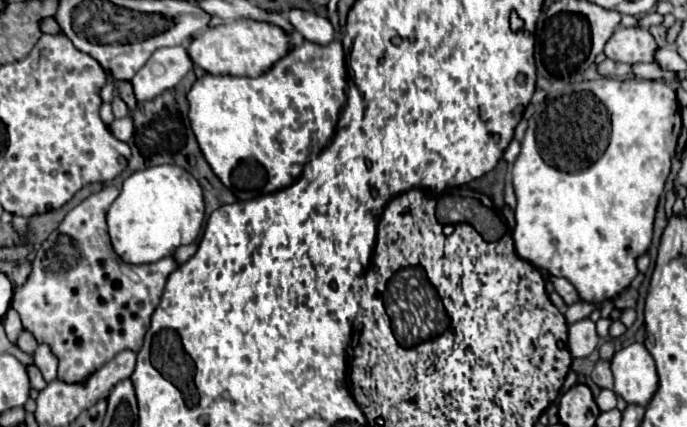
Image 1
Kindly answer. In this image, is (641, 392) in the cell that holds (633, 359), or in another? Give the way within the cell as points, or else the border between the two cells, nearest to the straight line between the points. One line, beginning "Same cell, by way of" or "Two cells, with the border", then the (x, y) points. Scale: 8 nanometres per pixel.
Same cell, by way of (643, 391)

